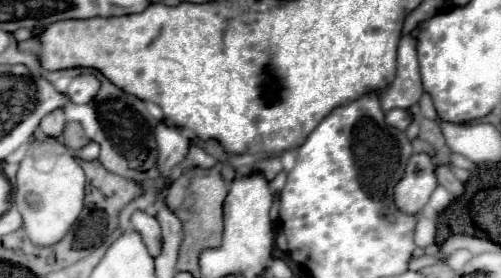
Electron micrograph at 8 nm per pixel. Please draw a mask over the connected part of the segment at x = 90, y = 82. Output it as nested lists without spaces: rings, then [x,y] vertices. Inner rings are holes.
[[[79,75],[71,79],[71,85],[67,87],[67,95],[73,103],[89,103],[95,95],[97,89],[101,87],[99,79],[95,75]]]

